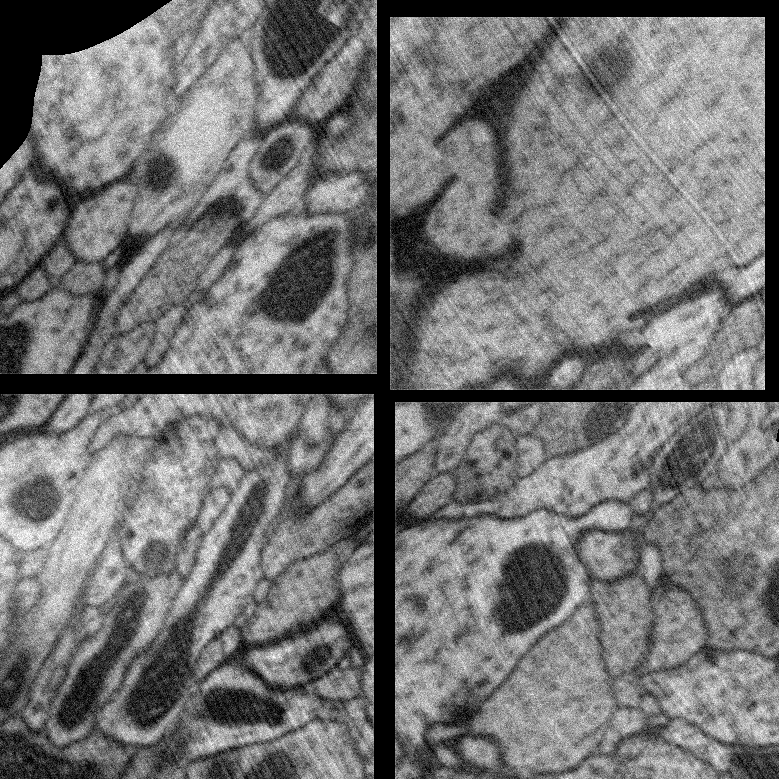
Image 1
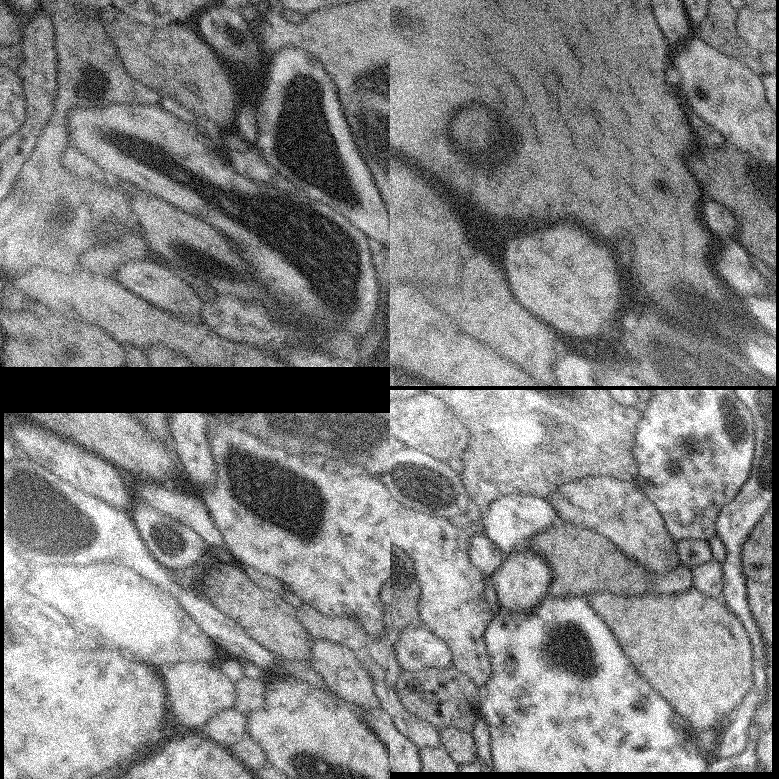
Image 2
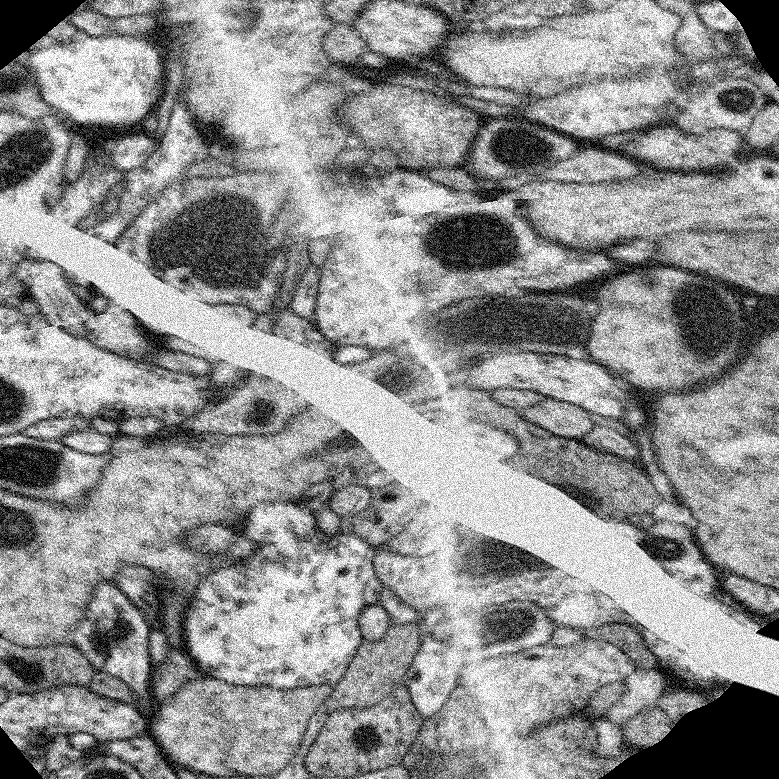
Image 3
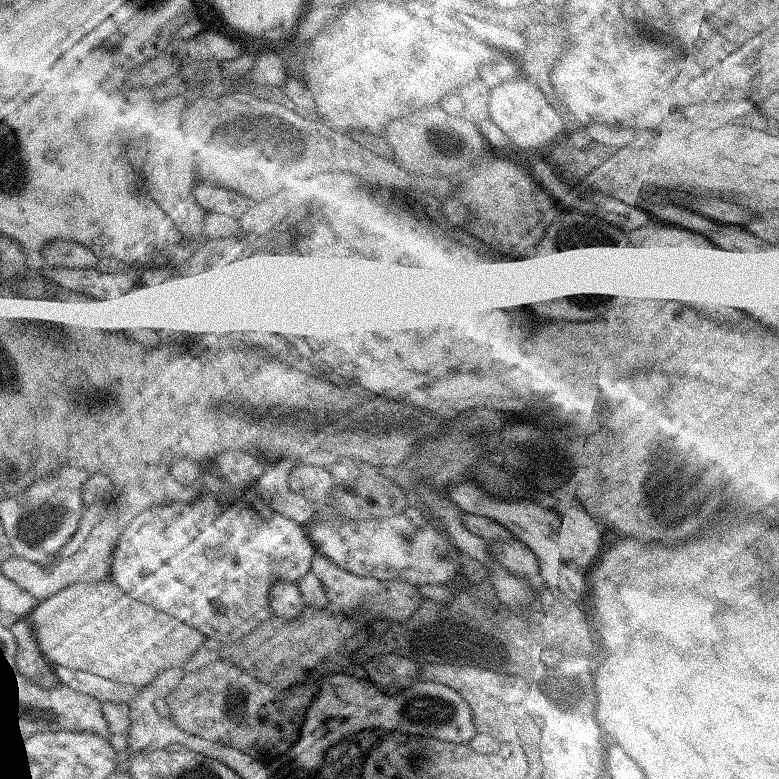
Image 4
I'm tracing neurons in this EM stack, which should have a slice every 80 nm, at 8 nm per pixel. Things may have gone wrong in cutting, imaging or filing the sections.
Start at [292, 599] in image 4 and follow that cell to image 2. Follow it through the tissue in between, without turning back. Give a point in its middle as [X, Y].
[524, 581]

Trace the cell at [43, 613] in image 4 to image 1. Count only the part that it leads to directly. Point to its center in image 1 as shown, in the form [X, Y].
[551, 712]

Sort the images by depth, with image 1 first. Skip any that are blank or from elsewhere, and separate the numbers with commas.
1, 2, 3, 4

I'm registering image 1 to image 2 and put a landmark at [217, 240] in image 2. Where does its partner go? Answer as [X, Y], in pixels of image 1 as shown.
[153, 620]

